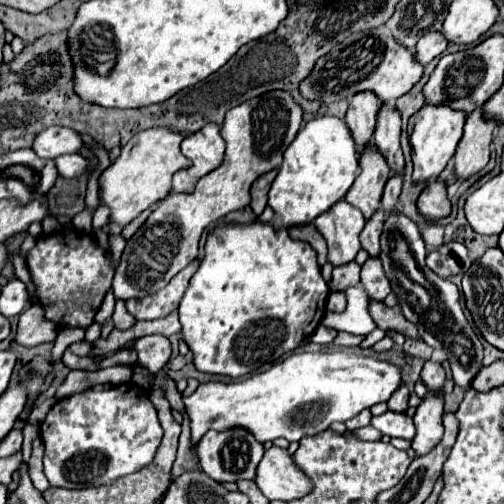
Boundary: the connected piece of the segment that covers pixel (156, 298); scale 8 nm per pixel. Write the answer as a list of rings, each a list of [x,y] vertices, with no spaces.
[[[192,261],[184,271],[180,271],[164,289],[160,289],[154,295],[148,295],[144,299],[130,299],[126,301],[126,309],[136,319],[158,319],[168,315],[170,311],[178,309],[180,299],[188,287],[190,277],[196,273],[198,261]]]

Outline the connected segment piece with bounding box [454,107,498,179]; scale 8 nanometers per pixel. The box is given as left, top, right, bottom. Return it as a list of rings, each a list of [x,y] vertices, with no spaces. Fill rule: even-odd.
[[[474,109],[464,125],[464,137],[458,143],[456,155],[454,155],[454,171],[460,179],[466,179],[474,173],[478,173],[490,159],[490,141],[492,131],[498,125],[494,119],[484,117],[484,109]]]

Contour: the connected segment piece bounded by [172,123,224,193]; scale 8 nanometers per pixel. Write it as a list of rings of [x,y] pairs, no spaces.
[[[208,123],[198,133],[186,137],[182,141],[182,153],[192,161],[192,167],[182,169],[178,171],[178,175],[174,175],[174,193],[190,193],[200,177],[204,177],[222,163],[224,139],[220,135],[220,127]]]

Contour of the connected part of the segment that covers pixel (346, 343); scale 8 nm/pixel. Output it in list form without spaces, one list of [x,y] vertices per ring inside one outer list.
[[[339,332],[333,344],[338,347],[357,347],[364,340],[365,337],[359,335],[352,335],[350,333]]]

